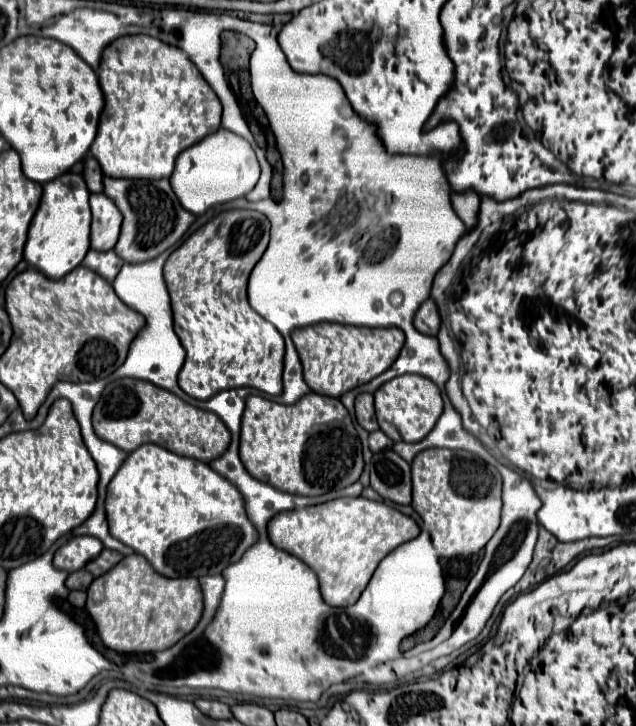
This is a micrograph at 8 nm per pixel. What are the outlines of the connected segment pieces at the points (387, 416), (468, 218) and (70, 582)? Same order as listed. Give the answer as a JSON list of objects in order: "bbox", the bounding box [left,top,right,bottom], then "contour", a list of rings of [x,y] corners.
[{"bbox":[374,374,442,442],"contour":[[[402,374],[386,384],[382,384],[374,394],[376,406],[376,420],[380,430],[394,442],[418,442],[422,440],[436,424],[442,414],[442,394],[438,386],[414,374]]]},{"bbox":[452,190,480,228],"contour":[[[452,190],[452,204],[456,214],[460,216],[460,220],[466,224],[466,228],[474,228],[476,226],[476,214],[478,214],[478,204],[480,198],[476,196],[474,190],[464,190],[464,192],[454,192]]]},{"bbox":[66,568,94,590],"contour":[[[82,568],[82,570],[76,570],[76,572],[68,574],[68,578],[66,578],[66,588],[68,588],[68,590],[86,590],[92,580],[94,580],[94,576]]]}]

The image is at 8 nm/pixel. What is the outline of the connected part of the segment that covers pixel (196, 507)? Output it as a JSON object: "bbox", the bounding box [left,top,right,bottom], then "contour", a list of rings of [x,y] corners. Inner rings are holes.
{"bbox":[104,444,258,578],"contour":[[[142,444],[126,456],[126,462],[108,484],[104,508],[110,534],[144,556],[156,572],[168,578],[220,574],[228,564],[238,562],[244,550],[258,538],[256,528],[246,518],[242,496],[234,484],[214,472],[206,462],[178,456],[156,444]]]}

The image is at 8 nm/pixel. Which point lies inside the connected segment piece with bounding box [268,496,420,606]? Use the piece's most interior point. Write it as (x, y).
(343, 540)

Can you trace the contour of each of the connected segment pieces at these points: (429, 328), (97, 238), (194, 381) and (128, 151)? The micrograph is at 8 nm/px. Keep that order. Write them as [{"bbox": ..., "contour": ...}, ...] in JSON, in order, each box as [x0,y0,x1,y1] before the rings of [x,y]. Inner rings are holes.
[{"bbox":[414,298,440,336],"contour":[[[428,298],[416,312],[414,316],[414,326],[418,332],[428,334],[428,336],[436,336],[438,328],[440,328],[440,316],[438,316],[438,308],[436,304],[432,304],[432,300]]]},{"bbox":[90,194,122,250],"contour":[[[90,194],[90,208],[92,208],[90,248],[112,250],[120,234],[120,224],[122,224],[120,210],[106,194]]]},{"bbox":[164,210,284,400],"contour":[[[228,210],[218,214],[212,222],[198,228],[178,246],[166,260],[164,278],[168,284],[174,330],[186,350],[186,362],[178,374],[180,388],[196,400],[208,400],[214,394],[230,388],[256,388],[266,394],[282,392],[282,360],[284,338],[280,332],[252,310],[246,298],[246,284],[252,268],[262,258],[270,240],[270,222],[256,210]]]},{"bbox":[90,36,222,178],"contour":[[[120,36],[102,52],[98,68],[104,108],[100,114],[98,134],[90,146],[92,156],[100,162],[102,172],[112,178],[168,178],[174,170],[176,156],[220,128],[222,106],[218,96],[206,84],[188,54],[176,46],[164,44],[152,36]]]}]

